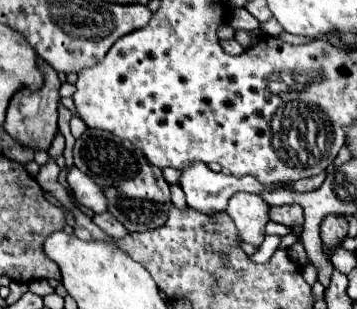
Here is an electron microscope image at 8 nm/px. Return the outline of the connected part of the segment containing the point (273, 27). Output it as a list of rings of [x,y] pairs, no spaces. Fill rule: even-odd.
[[[272,17],[267,22],[261,23],[260,29],[263,31],[264,34],[276,38],[278,38],[284,32],[282,26],[274,17]]]

